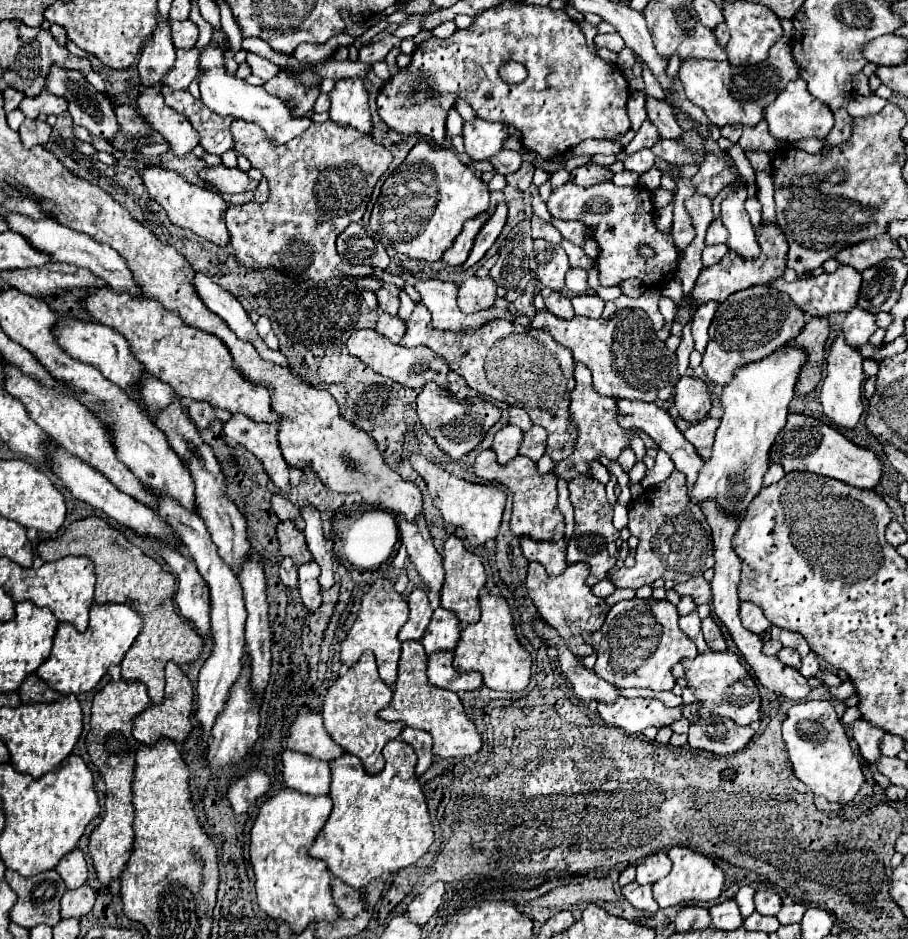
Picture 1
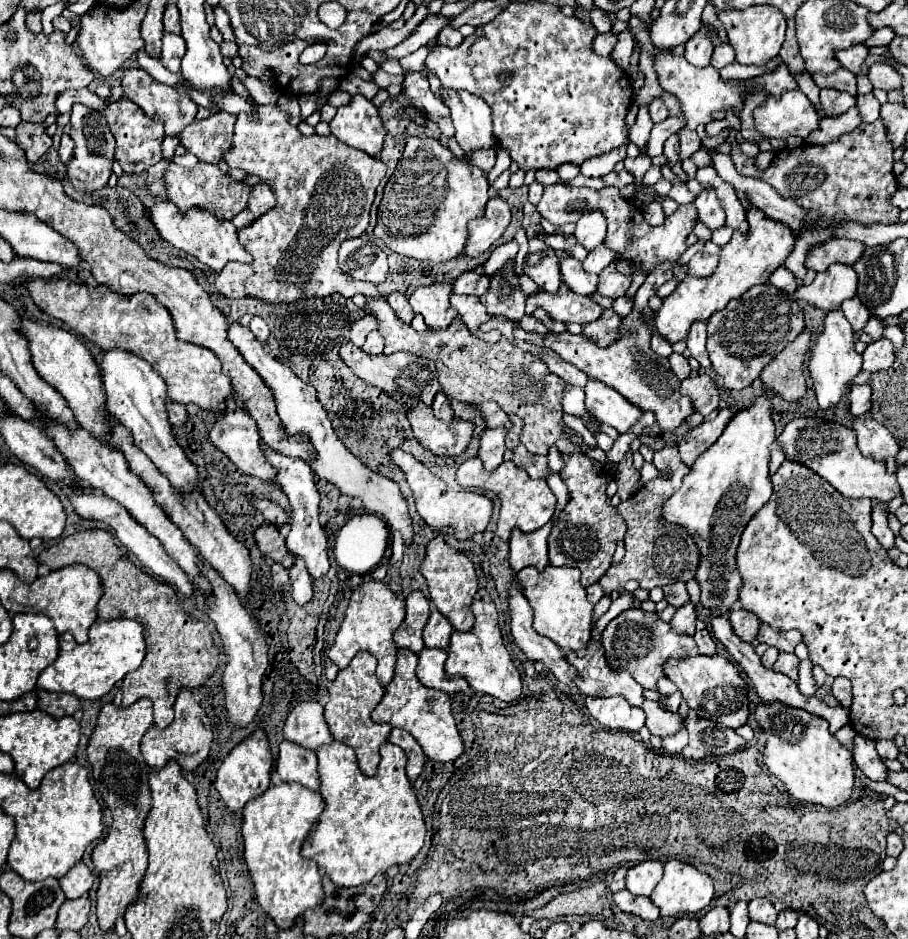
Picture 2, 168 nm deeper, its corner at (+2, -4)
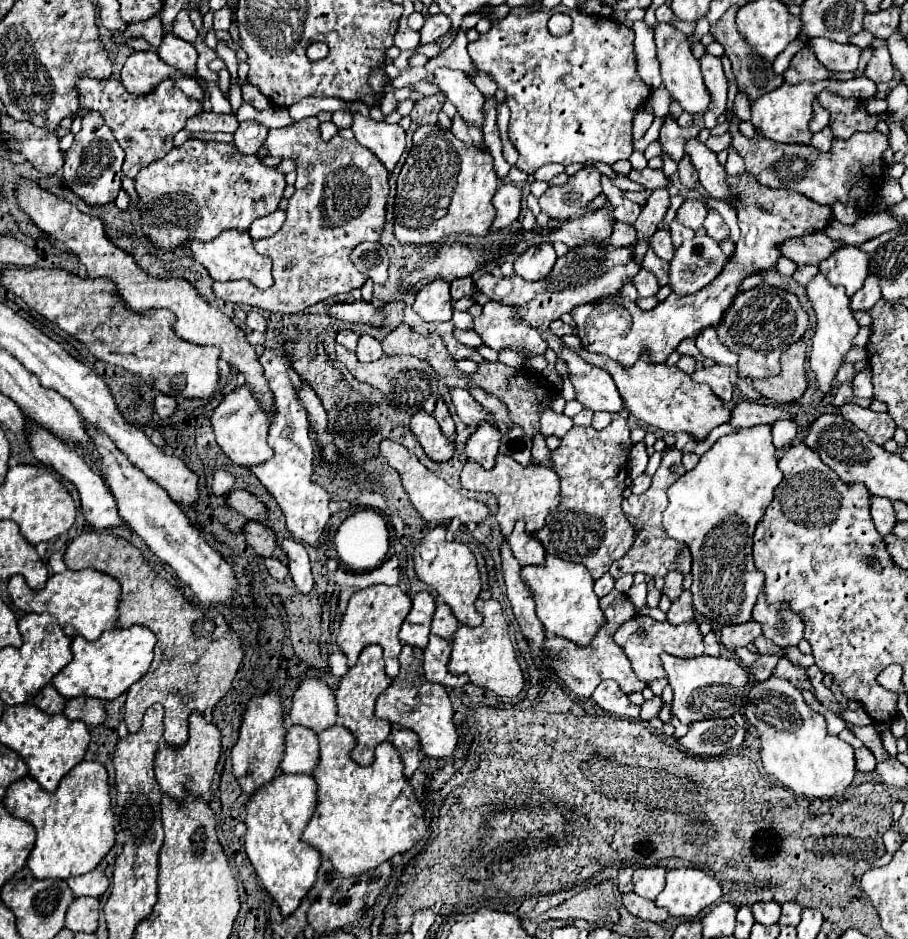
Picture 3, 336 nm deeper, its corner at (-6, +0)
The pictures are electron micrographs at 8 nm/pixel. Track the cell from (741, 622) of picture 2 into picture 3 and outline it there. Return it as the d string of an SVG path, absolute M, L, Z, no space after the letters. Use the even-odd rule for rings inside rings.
M745 622L745 624L735 624L735 626L725 626L719 632L719 640L727 650L737 650L741 646L747 646L761 634L761 626L757 622Z

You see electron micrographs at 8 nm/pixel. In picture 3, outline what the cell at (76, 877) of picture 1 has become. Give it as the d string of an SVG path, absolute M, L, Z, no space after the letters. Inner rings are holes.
M95 868L89 874L83 874L83 876L77 876L77 878L69 878L67 884L69 884L69 888L73 890L75 896L99 898L109 888L109 878L101 870Z

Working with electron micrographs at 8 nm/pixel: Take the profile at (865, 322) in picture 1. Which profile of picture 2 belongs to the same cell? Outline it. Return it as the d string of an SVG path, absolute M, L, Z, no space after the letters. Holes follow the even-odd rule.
M855 296L855 298L851 298L851 300L845 300L843 302L843 306L841 306L841 310L843 310L843 314L845 314L845 318L849 320L849 324L853 326L853 330L855 332L861 332L863 328L865 328L865 324L867 324L867 320L869 320L869 310L859 302L859 298Z

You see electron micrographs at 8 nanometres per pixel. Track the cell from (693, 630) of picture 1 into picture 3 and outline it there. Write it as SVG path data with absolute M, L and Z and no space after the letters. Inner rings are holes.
M689 590L681 592L681 596L677 598L677 602L671 604L671 608L667 610L669 614L669 622L671 624L681 624L681 622L689 622L695 618L695 612L691 608L691 594Z

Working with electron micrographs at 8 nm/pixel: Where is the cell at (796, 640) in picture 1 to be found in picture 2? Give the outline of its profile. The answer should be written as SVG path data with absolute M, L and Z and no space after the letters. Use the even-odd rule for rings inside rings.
M761 624L759 628L759 642L765 642L773 648L777 648L779 652L793 652L795 646L801 642L801 634L797 630L789 630L789 632L777 632L773 628L769 628L767 624Z

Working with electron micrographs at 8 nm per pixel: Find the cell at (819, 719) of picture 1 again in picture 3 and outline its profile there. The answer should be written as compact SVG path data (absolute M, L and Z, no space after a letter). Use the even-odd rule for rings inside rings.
M775 676L755 684L749 690L743 714L745 722L755 728L761 740L761 762L765 772L777 778L783 786L791 788L795 794L809 798L835 796L853 782L853 748L837 736L825 732L827 728L823 716L805 704L801 692L793 684Z

